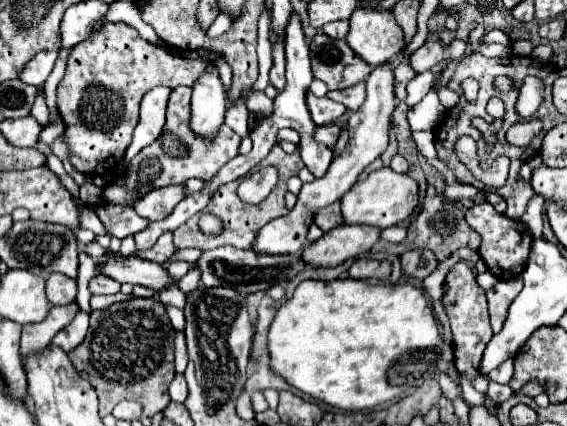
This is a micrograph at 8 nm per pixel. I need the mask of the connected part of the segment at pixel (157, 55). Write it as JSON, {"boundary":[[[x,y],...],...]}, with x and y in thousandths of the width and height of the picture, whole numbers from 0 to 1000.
{"boundary":[[[190,54],[176,77],[159,82],[155,92],[138,101],[120,134],[116,171],[99,209],[102,265],[116,289],[113,331],[120,340],[123,383],[148,411],[187,411],[180,401],[205,397],[219,369],[219,354],[233,336],[233,312],[247,270],[243,251],[250,223],[275,200],[293,200],[300,209],[310,209],[317,200],[339,204],[356,167],[356,143],[303,129],[293,115],[282,115],[279,106],[268,106],[257,92],[250,92],[243,73],[222,54]]]}

